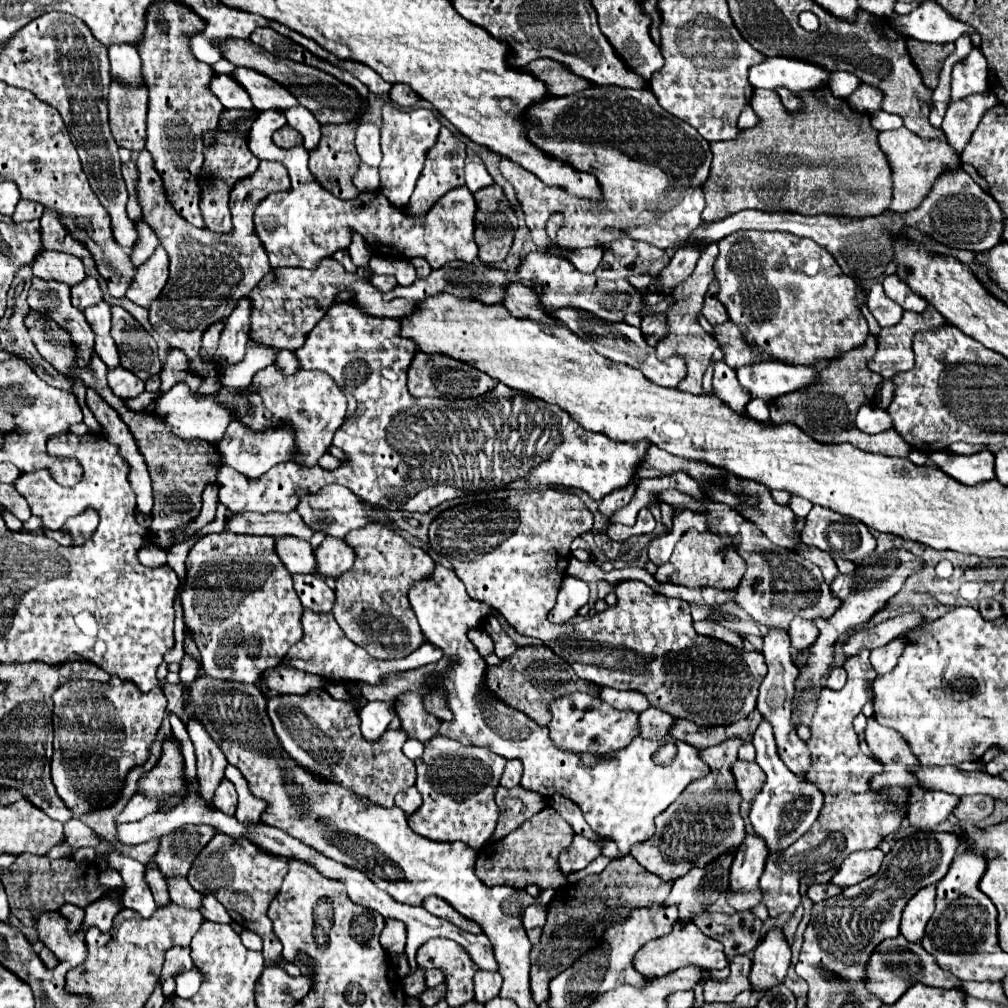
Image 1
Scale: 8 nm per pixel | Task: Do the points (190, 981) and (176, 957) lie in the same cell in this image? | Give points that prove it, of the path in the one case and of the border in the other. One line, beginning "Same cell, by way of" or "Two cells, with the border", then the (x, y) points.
Two cells, with the border (174, 995), (176, 990), (176, 977), (180, 973), (182, 973), (183, 970), (191, 970), (191, 968), (195, 966)

